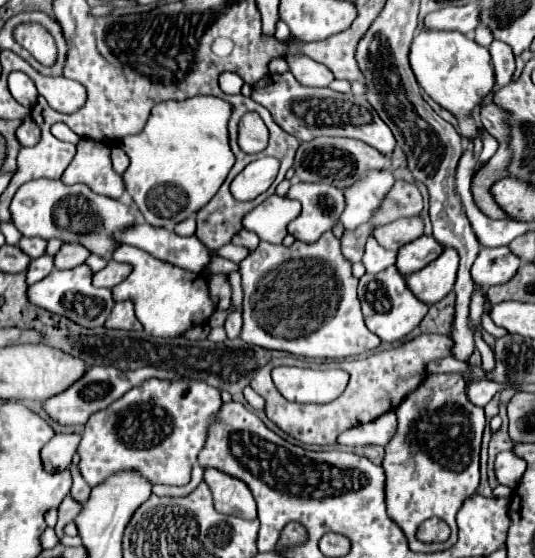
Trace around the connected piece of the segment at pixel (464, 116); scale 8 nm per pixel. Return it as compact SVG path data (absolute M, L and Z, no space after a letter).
M421 31L411 43L409 61L419 87L457 119L463 139L471 141L479 133L471 113L495 85L489 51L457 31Z

